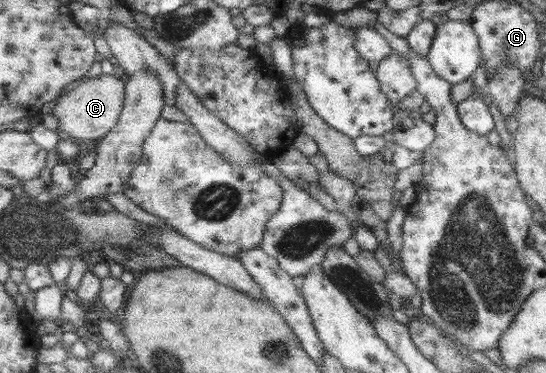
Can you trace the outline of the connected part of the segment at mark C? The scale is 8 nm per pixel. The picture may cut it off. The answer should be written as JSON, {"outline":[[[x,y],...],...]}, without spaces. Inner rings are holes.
{"outline":[[[118,72],[112,75],[101,74],[96,78],[82,81],[77,87],[61,96],[54,106],[51,114],[60,123],[59,131],[63,136],[93,145],[96,141],[105,138],[119,125],[119,119],[125,109],[127,84],[128,81]]]}

